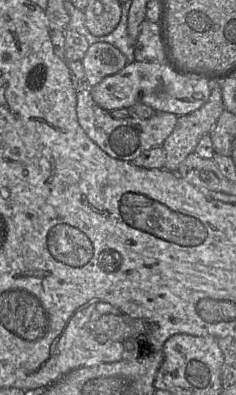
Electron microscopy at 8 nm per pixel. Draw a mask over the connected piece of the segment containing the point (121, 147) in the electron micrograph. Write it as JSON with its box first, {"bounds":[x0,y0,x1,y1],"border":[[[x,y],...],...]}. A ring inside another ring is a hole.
{"bounds":[76,89,178,162],"border":[[[89,89],[77,93],[76,111],[80,126],[101,150],[112,158],[130,162],[144,151],[162,146],[178,120],[178,116],[167,112],[155,112],[147,119],[116,119],[95,103]]]}

